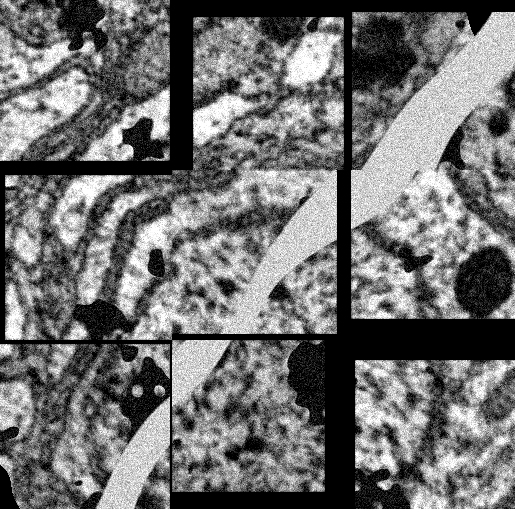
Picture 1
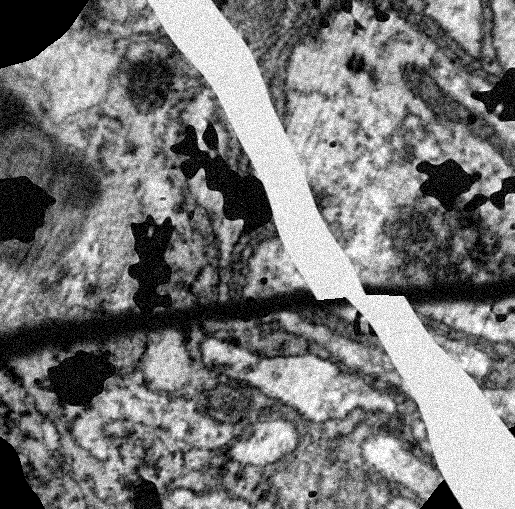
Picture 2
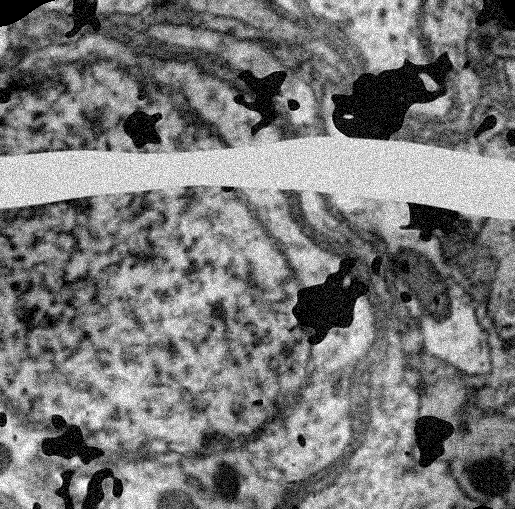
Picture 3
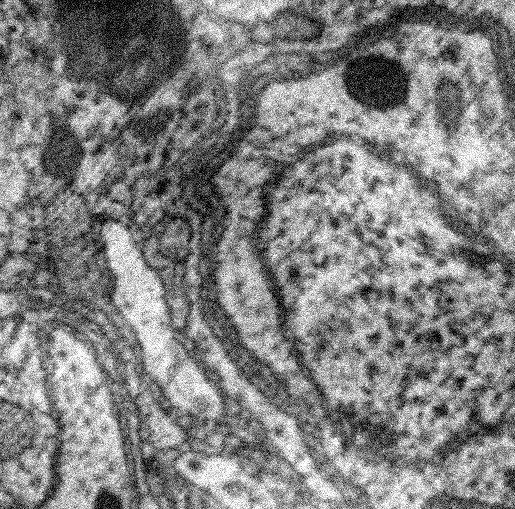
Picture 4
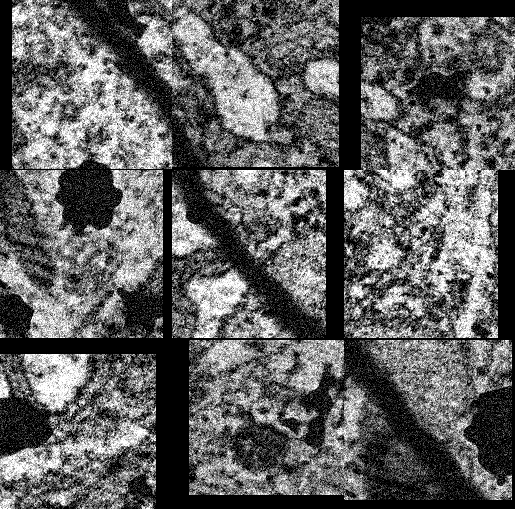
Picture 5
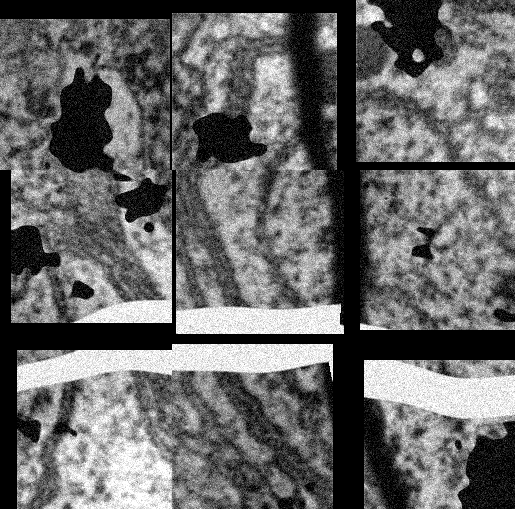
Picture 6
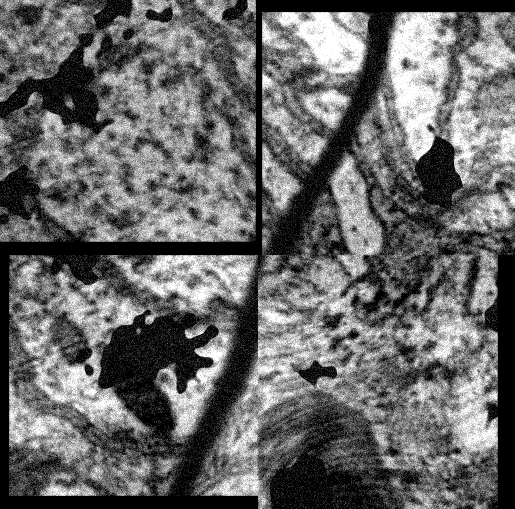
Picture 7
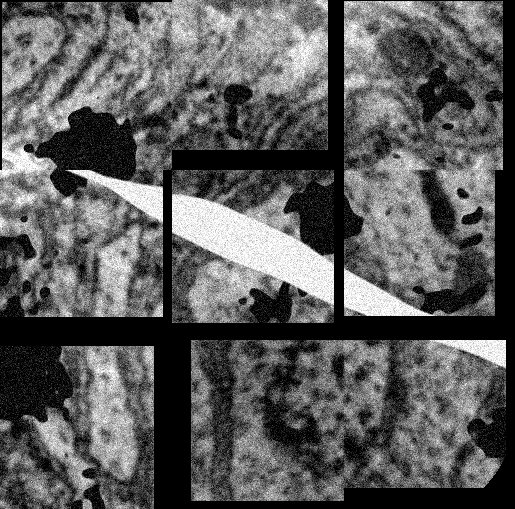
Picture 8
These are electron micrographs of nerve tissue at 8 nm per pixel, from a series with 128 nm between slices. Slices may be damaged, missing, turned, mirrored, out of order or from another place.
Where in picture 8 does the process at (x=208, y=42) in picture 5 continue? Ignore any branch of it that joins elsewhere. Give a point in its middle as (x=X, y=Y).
(x=115, y=442)

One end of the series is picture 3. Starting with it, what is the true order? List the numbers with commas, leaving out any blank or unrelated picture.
3, 6, 1, 4, 7, 8, 2, 5

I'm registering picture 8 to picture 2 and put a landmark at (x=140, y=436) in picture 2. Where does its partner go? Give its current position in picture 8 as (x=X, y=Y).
(x=22, y=208)

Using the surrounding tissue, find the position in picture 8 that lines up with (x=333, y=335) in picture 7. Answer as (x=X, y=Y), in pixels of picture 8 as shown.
(x=207, y=85)

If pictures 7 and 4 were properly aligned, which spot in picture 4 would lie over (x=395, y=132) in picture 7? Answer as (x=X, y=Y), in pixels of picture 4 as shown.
(x=109, y=391)

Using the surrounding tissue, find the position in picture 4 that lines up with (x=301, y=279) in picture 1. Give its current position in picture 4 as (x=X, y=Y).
(x=301, y=185)

